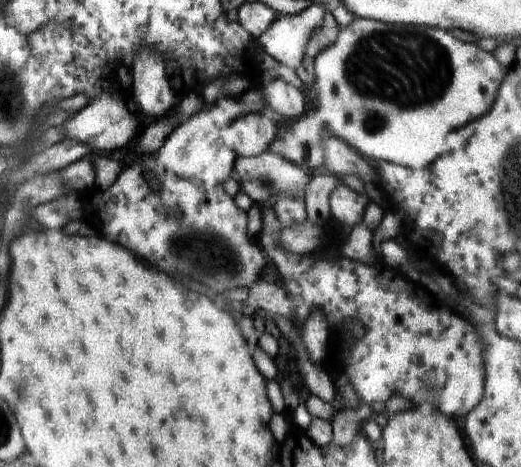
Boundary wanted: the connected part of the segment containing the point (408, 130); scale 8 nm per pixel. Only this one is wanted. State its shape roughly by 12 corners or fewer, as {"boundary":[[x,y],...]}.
{"boundary":[[355,18],[315,58],[332,135],[423,167],[493,107],[491,53]]}

